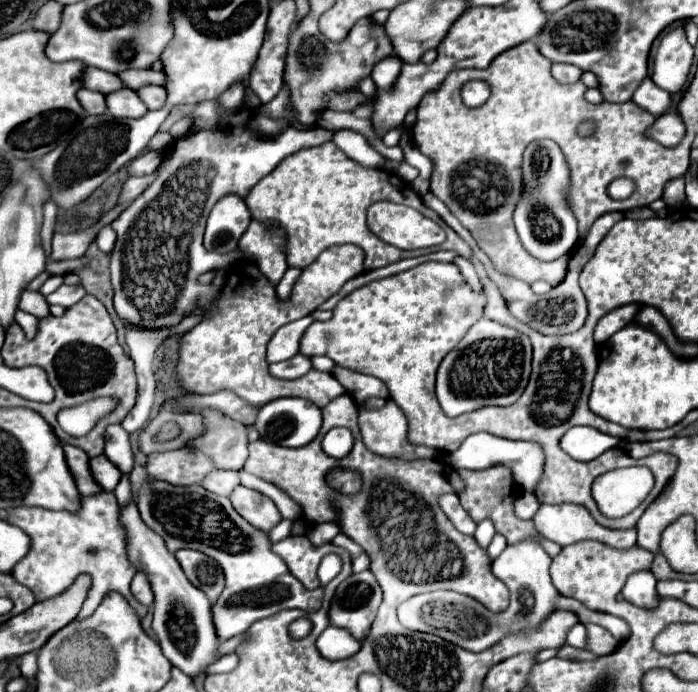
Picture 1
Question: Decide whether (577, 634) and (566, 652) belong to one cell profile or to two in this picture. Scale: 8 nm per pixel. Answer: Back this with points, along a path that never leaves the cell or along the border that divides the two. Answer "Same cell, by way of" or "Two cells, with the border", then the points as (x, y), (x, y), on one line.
Two cells, with the border (565, 644), (578, 649), (585, 650)

